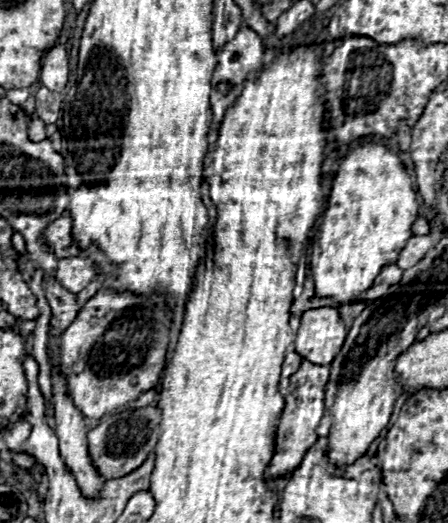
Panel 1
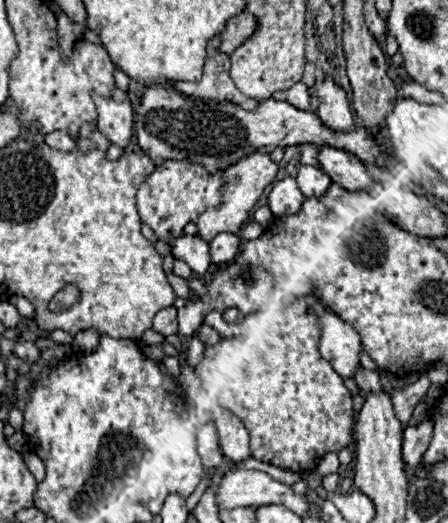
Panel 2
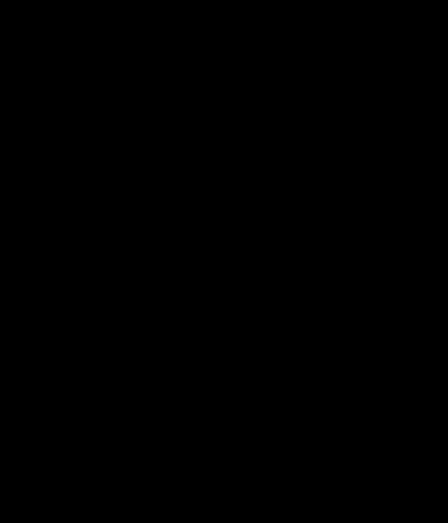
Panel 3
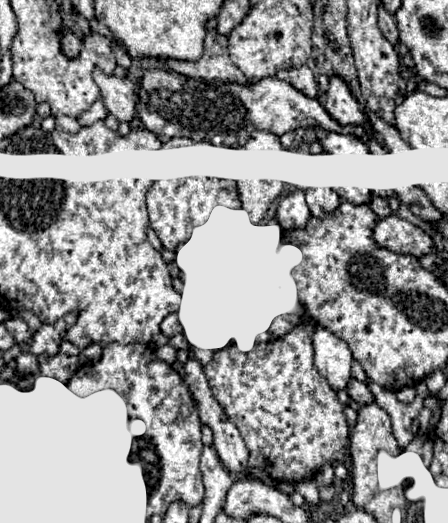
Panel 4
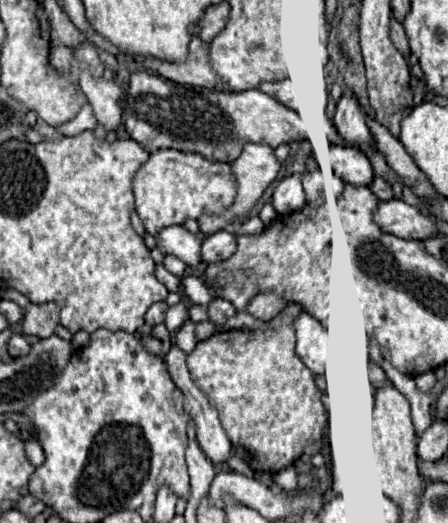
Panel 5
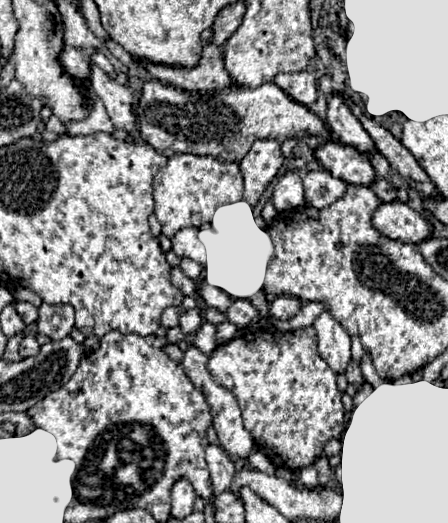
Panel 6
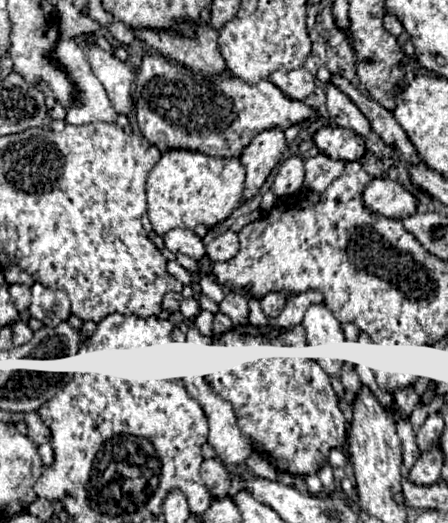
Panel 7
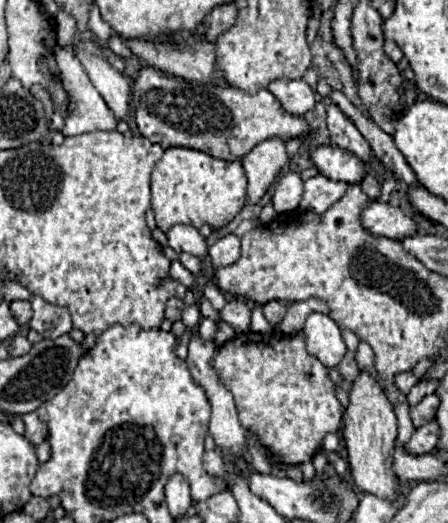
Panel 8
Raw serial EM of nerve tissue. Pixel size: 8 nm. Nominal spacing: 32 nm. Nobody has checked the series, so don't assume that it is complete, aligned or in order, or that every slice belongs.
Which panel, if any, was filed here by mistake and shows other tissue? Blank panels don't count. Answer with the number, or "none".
1

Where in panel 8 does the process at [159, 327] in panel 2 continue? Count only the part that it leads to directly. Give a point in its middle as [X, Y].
[174, 307]

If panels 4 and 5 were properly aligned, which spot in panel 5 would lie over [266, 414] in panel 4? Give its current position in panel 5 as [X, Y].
[247, 404]

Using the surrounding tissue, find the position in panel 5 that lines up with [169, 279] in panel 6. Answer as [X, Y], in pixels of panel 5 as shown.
[153, 275]

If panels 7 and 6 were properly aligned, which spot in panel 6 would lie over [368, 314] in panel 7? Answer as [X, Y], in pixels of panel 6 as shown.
[372, 329]

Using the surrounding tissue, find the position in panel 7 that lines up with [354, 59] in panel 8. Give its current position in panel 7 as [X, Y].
[354, 40]

